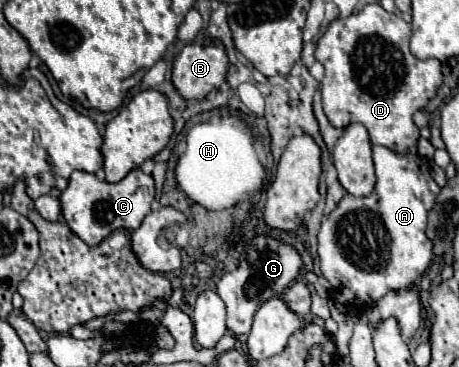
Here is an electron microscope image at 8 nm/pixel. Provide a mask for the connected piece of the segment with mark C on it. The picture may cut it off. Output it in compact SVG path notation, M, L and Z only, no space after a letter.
M133 169L119 183L99 181L91 173L73 171L69 177L67 189L61 193L61 219L81 237L87 245L99 245L115 229L135 231L145 215L149 213L151 201L155 199L155 187L151 175L145 175L141 169Z

